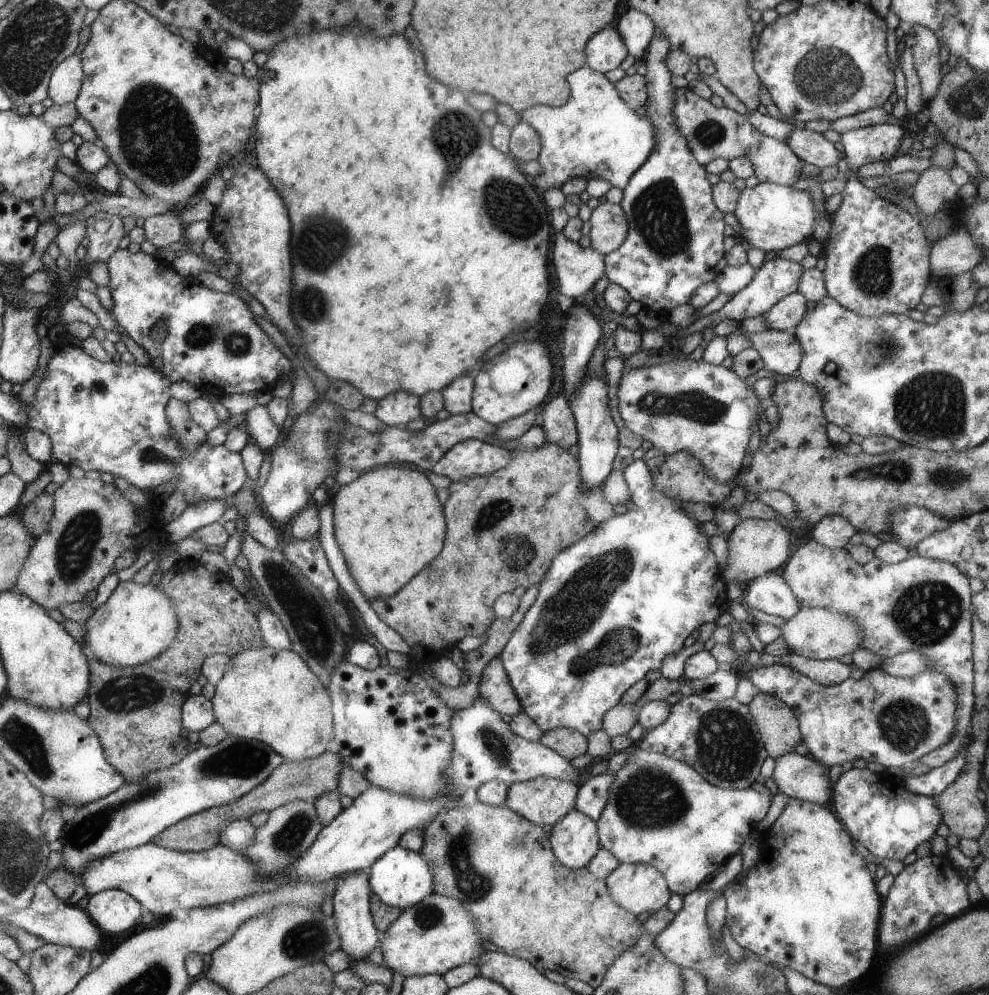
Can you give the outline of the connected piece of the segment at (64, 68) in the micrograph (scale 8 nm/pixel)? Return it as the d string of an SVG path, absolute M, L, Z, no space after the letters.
M77 54L66 58L50 80L50 98L55 105L73 103L80 95L84 81L84 62Z

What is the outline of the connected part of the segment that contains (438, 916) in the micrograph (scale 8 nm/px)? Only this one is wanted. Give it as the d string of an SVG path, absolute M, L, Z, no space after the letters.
M435 892L410 906L409 909L402 910L380 936L378 948L383 955L382 965L391 972L402 974L404 978L424 974L442 975L460 964L477 961L482 952L485 952L481 947L481 938L469 910L456 898L438 895Z

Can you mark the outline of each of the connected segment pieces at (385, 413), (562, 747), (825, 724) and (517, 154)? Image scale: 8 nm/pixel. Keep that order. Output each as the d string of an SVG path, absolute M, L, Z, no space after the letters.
M403 391L389 393L376 401L372 413L387 427L406 425L410 420L420 416L419 399Z
M565 727L545 731L537 742L542 743L543 746L550 747L550 750L554 750L560 757L567 760L585 753L587 746L586 736L579 734L579 731Z
M774 664L768 667L757 665L749 672L749 680L757 691L775 695L794 711L802 742L809 750L808 756L817 759L827 769L833 764L841 765L862 758L867 763L877 763L889 770L900 770L949 741L957 724L953 715L957 708L954 683L937 671L895 677L875 668L865 671L859 680L847 677L839 684L825 686L810 681L788 666Z
M520 121L510 129L508 153L513 158L527 162L536 159L541 148L538 132L527 123Z

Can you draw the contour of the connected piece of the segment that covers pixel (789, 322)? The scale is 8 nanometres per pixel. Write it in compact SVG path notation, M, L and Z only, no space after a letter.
M797 291L784 296L764 314L767 328L776 331L794 330L800 318L806 313L805 306L807 306L806 298Z

